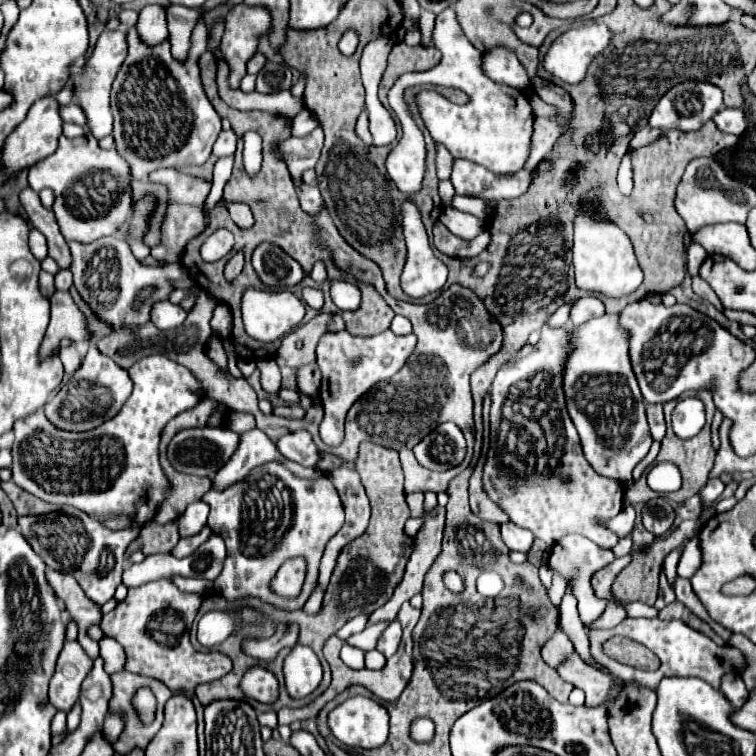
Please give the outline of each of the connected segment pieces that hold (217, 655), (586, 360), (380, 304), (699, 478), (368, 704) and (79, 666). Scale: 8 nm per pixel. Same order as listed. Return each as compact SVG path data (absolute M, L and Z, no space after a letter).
M168 578L129 588L127 598L115 610L103 616L101 630L115 638L127 656L125 670L161 680L173 694L183 692L187 698L195 694L199 684L223 678L231 672L231 659L220 652L197 652L189 640L189 628L199 612L203 597L177 590Z
M605 314L601 318L593 318L573 328L569 336L569 344L571 344L571 350L563 364L563 394L567 402L567 412L579 432L583 454L597 474L611 478L619 482L621 486L629 488L633 482L631 472L637 466L637 462L645 458L653 440L647 426L647 418L645 418L645 402L627 356L629 352L627 332L617 324L617 314Z
M361 284L361 306L353 312L339 310L333 300L329 298L329 312L337 312L345 318L347 330L357 336L375 336L389 328L393 320L393 310L385 304L385 300L375 292L375 288Z
M701 390L697 396L703 401L705 405L706 424L699 434L695 436L695 438L689 438L689 440L677 438L677 436L673 434L671 416L672 411L676 406L675 402L669 401L663 405L667 430L665 438L661 440L661 452L659 452L657 460L671 460L671 462L675 462L675 464L679 466L681 474L683 474L683 486L681 486L677 492L673 492L673 494L667 494L667 498L669 498L671 502L677 502L677 504L685 502L687 498L691 498L691 496L695 496L695 494L699 492L699 488L701 488L701 486L707 482L707 478L709 478L709 472L711 472L711 468L713 468L713 460L715 460L715 450L711 448L710 427L717 408L712 400L709 390Z
M353 696L329 712L331 734L355 748L377 748L389 736L389 714L373 698Z
M65 642L57 658L55 674L49 682L49 704L53 704L57 710L69 712L79 698L79 686L85 672L89 672L89 664L91 658L77 642Z

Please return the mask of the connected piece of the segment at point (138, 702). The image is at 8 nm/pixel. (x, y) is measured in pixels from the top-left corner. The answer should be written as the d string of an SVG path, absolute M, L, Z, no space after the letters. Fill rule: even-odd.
M139 688L133 697L133 705L141 724L151 724L155 718L155 710L157 710L157 700L155 694L151 692L151 688Z

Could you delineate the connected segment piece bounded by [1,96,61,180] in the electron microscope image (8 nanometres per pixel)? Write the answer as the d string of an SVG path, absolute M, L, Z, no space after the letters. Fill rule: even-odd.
M47 96L33 104L27 112L27 118L7 136L3 150L1 150L1 164L5 168L5 180L15 180L21 170L29 168L31 164L39 162L41 158L49 156L57 148L57 138L61 136L61 118L59 118L59 104Z

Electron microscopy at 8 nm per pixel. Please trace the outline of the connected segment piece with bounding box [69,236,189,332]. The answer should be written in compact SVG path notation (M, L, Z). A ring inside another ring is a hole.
M103 236L95 242L89 244L81 244L81 242L69 242L69 250L71 250L71 272L73 272L73 286L77 288L79 296L91 306L91 310L95 312L95 316L101 322L107 322L115 332L121 328L127 328L131 332L139 330L141 326L145 326L151 316L151 306L159 300L169 300L169 294L175 290L173 282L181 282L185 280L187 268L181 262L173 262L173 264L157 264L157 266L147 266L141 264L133 254L131 248L125 240L117 238L117 236ZM153 284L157 288L157 292L153 294L151 300L147 300L143 304L141 310L133 312L131 310L131 300L135 296L135 292L139 288L145 288Z

